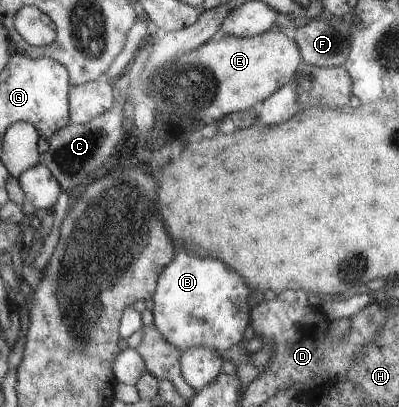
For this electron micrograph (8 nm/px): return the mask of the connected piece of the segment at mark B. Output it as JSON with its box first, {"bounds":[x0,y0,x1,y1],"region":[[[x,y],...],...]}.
{"bounds":[150,245,250,353],"region":[[[180,245],[156,279],[150,297],[154,304],[152,326],[180,353],[195,346],[207,346],[221,353],[238,344],[249,325],[250,293],[242,277],[220,259],[196,257]]]}

